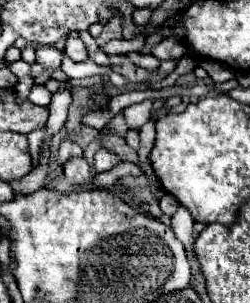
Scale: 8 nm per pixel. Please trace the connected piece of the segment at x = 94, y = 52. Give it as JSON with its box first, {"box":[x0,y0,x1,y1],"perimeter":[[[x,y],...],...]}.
{"box":[79,31,109,66],"perimeter":[[[88,31],[79,32],[79,37],[84,41],[84,44],[89,51],[89,58],[98,65],[102,64],[102,66],[108,66],[109,62],[105,62],[107,56],[99,49],[96,39],[92,37]]]}

